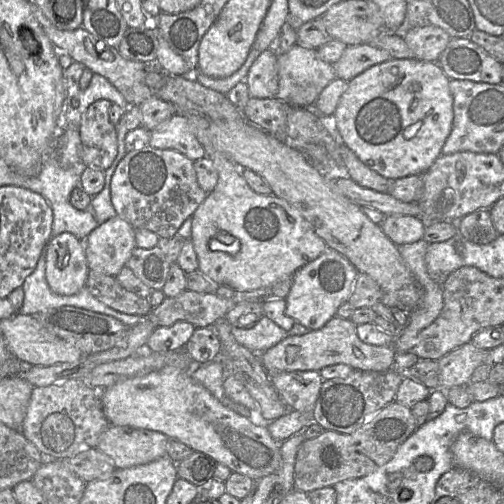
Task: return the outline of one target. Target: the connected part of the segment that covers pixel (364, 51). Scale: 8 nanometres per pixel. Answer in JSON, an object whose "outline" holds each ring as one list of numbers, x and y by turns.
{"outline":[[372,43,348,45,333,67,336,77,348,82,371,66,389,59,388,51]]}

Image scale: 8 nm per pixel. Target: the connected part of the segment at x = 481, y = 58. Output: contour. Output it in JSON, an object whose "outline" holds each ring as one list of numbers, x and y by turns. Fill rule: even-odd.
{"outline":[[451,38,437,62,449,79,502,83,503,64,470,38]]}

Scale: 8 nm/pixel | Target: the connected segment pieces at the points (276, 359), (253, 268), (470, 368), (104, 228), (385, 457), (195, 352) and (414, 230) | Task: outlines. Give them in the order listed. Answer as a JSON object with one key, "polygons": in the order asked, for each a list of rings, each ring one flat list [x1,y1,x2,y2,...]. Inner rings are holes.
{"polygons":[[[335,316,318,330,309,331,301,336,288,335,285,339,260,354,261,363,269,378,270,374,279,372,320,371,324,367,336,364,346,364,354,370,362,371,385,372,391,369,396,356,393,346,375,346,362,342,356,333,356,327,350,319]],[[197,112,178,113,186,116,192,132,206,152,206,157,211,159,218,172,218,182,215,189,207,195,191,217,191,241,198,258,198,270,202,274,219,285,228,286,235,291,254,291,293,277,296,271,317,259,326,251,327,244,317,235,312,225,297,209,292,207,286,200,273,194,258,194,249,187,242,175,242,169,214,146,210,138,210,120,207,117],[213,238,226,244,237,240,240,243,240,250,235,255,219,250,212,251,209,244]],[[471,342,464,344,438,361,440,388,448,390,456,386,466,386,477,367,490,364,489,350,479,349]],[[118,215,98,225,84,240,89,270,116,277,135,244,135,228]],[[393,401,370,417,360,428,352,433,339,433,325,430,311,440,304,440,298,448,294,465,294,488,305,493,323,487,333,487,336,483,366,476,386,464,395,454,398,446,416,429,417,423,411,409]],[[212,327,196,328,185,345,185,351,199,365,218,359,221,342]],[[388,215,381,223,383,233,396,245,418,242,424,236,426,222,410,215]]]}

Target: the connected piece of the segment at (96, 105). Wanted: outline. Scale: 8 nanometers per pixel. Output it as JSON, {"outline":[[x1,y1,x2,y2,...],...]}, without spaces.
{"outline":[[97,100,81,116,78,131,81,161,86,167,105,171,117,156,116,126,109,119,111,105,109,100]]}

